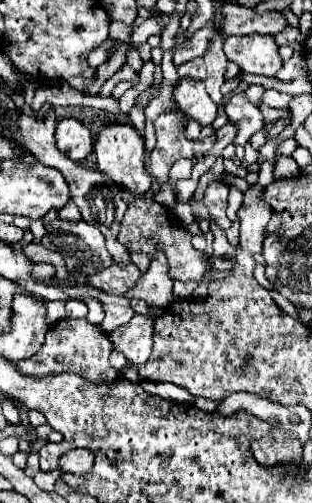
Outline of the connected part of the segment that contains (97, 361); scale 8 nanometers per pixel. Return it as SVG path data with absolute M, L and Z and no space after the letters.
M65 318L51 326L41 350L35 356L31 356L29 360L17 362L17 370L19 374L31 376L31 378L45 378L45 376L57 376L63 372L75 372L87 382L103 384L103 382L111 382L117 376L117 370L109 366L111 350L113 348L109 348L109 334L103 332L101 326L91 324L87 318L81 318L81 320Z

